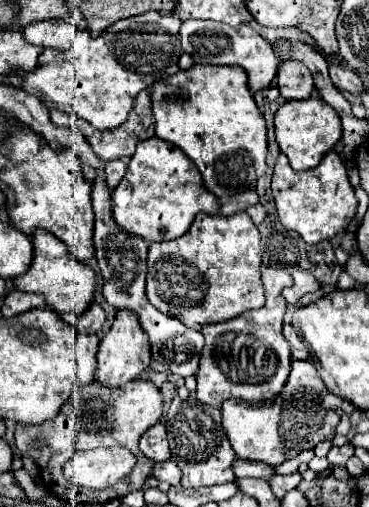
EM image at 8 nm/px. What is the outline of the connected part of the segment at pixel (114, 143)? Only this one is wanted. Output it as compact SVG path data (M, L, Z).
M145 89L143 93L139 93L127 121L115 129L99 131L85 119L77 119L75 125L99 159L115 161L115 159L131 158L135 153L137 141L155 135L149 91Z

